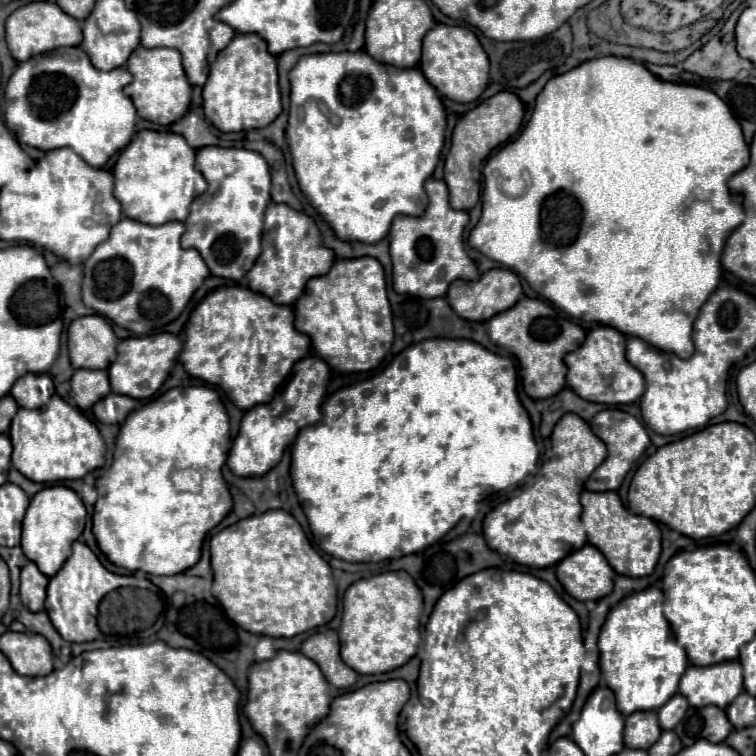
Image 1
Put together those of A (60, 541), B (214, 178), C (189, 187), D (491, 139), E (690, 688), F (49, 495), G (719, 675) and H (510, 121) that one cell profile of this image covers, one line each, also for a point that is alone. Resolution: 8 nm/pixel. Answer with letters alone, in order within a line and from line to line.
A F
B
C
D H
E G

